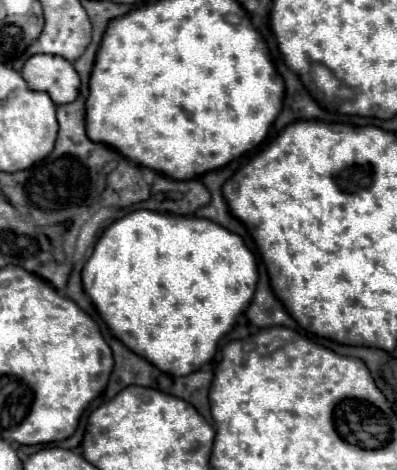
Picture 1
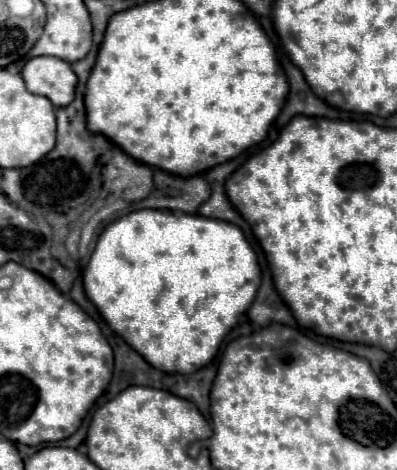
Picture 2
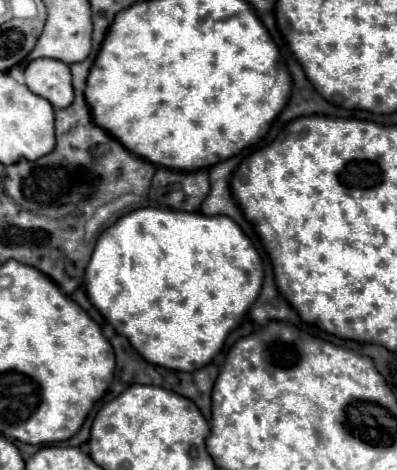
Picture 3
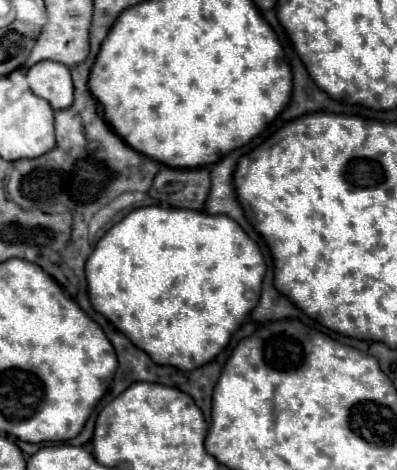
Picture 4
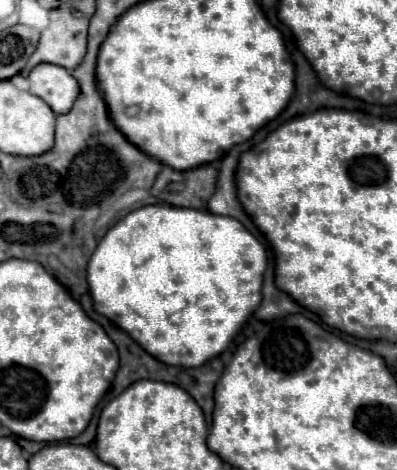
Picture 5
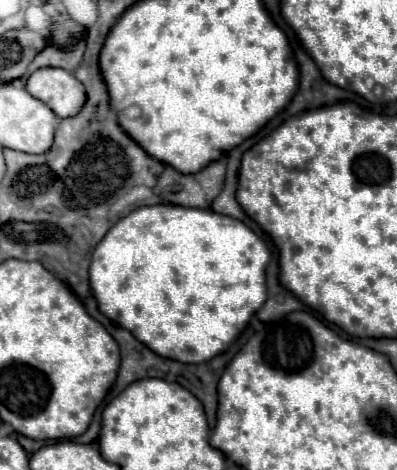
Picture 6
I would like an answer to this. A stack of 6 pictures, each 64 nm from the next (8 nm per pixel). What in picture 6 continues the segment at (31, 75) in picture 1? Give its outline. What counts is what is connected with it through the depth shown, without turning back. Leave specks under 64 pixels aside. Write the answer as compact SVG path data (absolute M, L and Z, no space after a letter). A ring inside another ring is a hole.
M40 68L26 84L26 90L44 102L56 116L70 118L80 112L86 100L84 86L76 80L72 72L62 68Z

